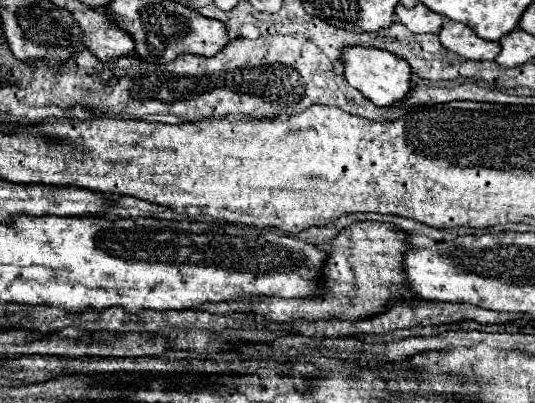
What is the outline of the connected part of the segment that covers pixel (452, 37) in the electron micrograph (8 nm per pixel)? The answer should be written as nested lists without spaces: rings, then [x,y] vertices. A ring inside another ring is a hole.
[[[445,20],[439,32],[439,40],[447,50],[453,50],[455,54],[469,60],[495,60],[495,56],[501,52],[497,42],[483,40],[469,26],[453,20]]]

